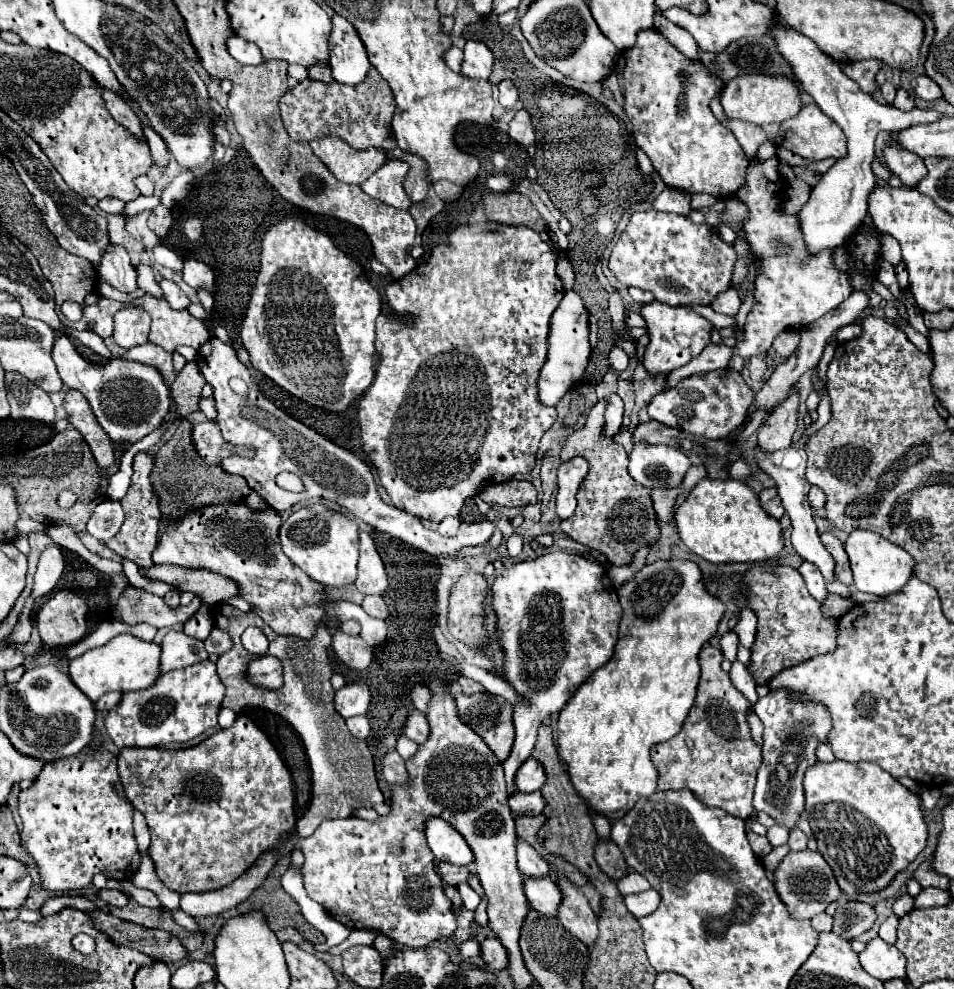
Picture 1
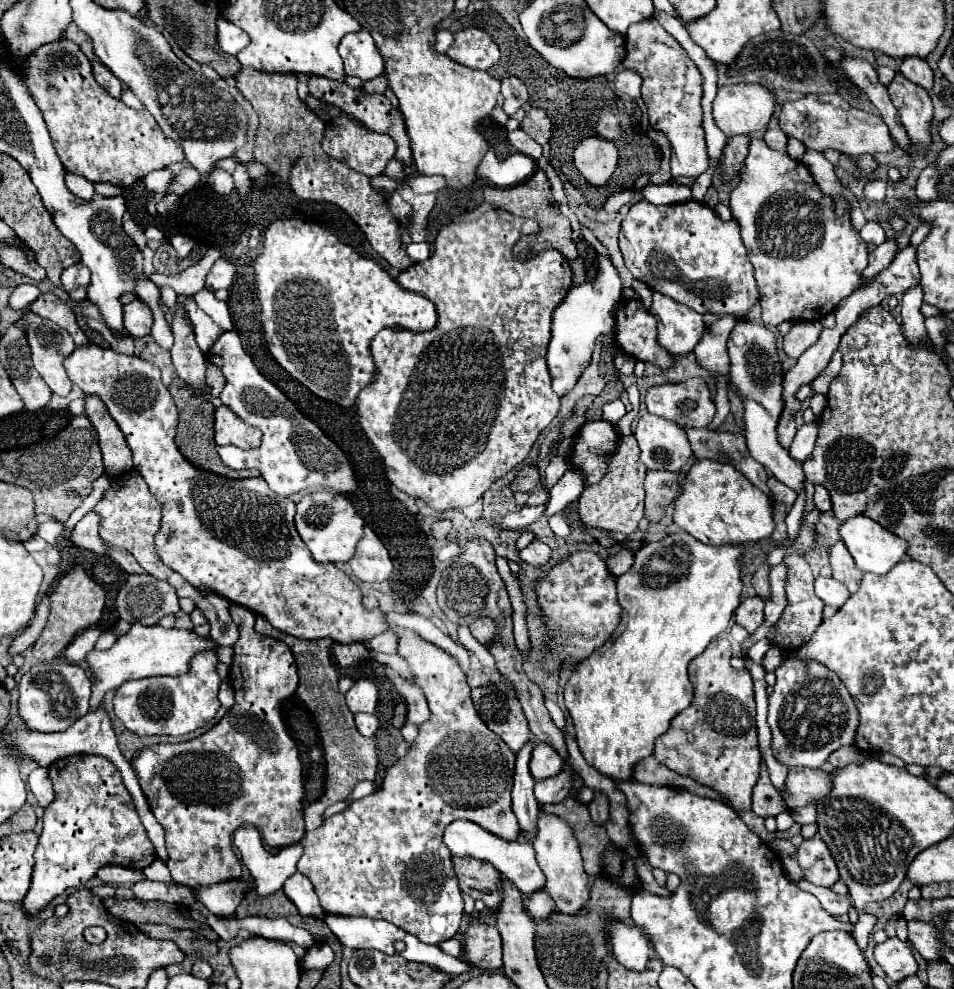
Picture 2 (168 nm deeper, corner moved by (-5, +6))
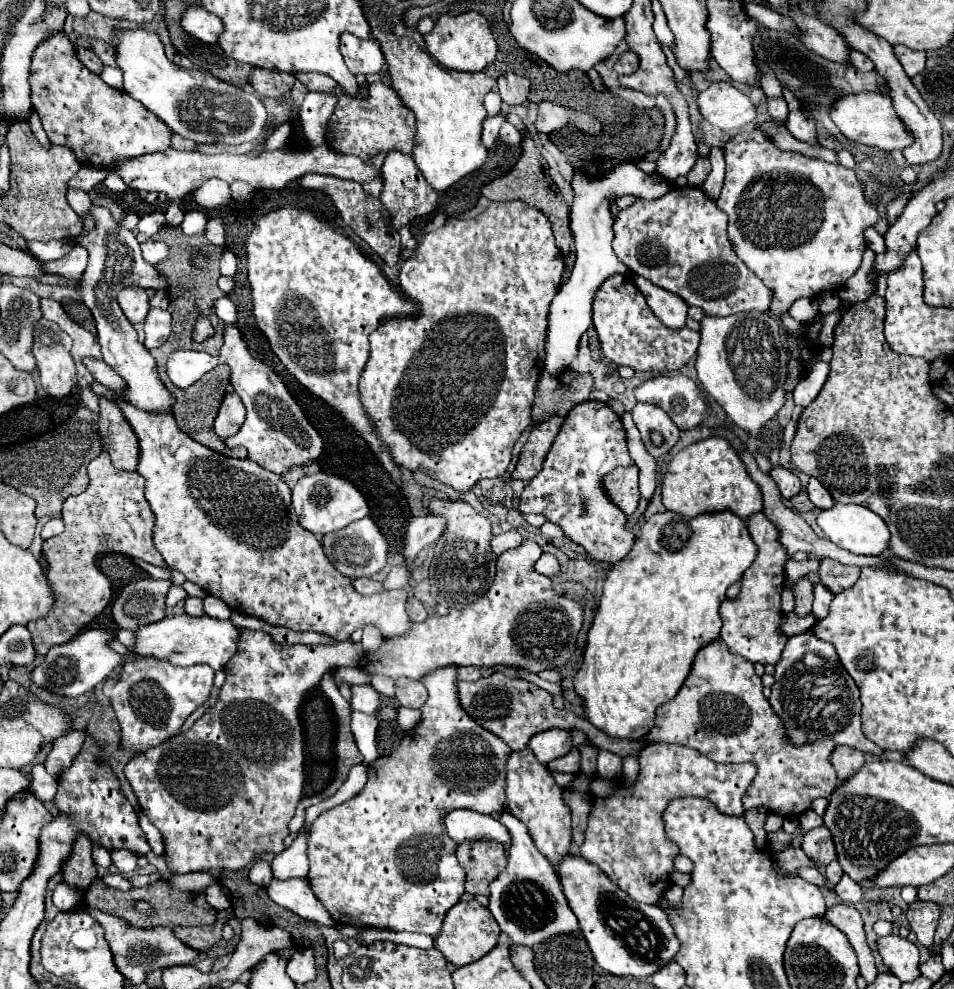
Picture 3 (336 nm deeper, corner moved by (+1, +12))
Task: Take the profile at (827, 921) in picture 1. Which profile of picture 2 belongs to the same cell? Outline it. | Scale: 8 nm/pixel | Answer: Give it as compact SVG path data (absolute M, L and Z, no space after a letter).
M804 880L804 882L800 882L798 886L800 886L800 888L806 888L808 892L812 892L812 894L820 900L820 904L824 906L824 910L826 910L826 912L830 912L830 914L834 914L834 916L846 914L846 912L850 910L850 906L852 906L850 896L840 896L840 894L836 894L832 888L814 886L814 884L806 882L806 880Z

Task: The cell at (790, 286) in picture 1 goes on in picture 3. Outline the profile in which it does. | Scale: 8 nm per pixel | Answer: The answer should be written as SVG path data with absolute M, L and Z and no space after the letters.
M758 128L740 130L730 138L724 158L726 180L716 206L730 218L728 238L738 258L772 290L770 314L782 316L798 298L816 298L822 292L838 290L856 274L866 248L862 230L876 224L878 212L866 202L854 170L798 152L782 152Z

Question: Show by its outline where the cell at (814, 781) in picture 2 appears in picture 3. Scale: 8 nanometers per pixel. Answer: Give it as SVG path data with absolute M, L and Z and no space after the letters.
M722 640L706 644L692 662L692 672L676 700L656 710L656 726L646 736L652 744L680 744L698 750L718 764L756 764L756 776L744 792L744 810L766 806L780 816L796 818L816 798L828 798L838 778L830 764L832 740L818 740L804 748L784 744L784 726L762 694L762 680L750 660L724 648Z

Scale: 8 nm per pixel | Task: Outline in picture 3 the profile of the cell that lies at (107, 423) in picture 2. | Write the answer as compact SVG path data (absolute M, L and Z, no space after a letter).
M100 396L98 432L102 438L102 448L108 452L112 466L118 470L136 470L138 440L118 406L104 396Z

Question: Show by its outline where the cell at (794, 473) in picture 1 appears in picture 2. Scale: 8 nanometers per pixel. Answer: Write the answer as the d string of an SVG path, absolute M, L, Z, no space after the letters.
M736 322L734 330L728 338L728 356L730 356L730 370L728 370L728 386L742 398L744 404L744 430L748 450L766 470L770 470L780 482L790 486L792 490L800 490L804 486L802 464L796 464L788 450L784 450L776 440L776 426L784 410L784 396L782 396L782 374L780 356L776 350L776 336L760 322Z

